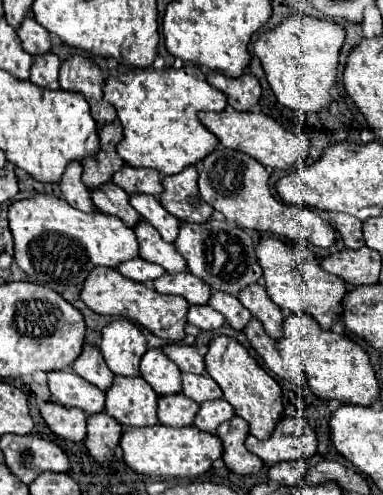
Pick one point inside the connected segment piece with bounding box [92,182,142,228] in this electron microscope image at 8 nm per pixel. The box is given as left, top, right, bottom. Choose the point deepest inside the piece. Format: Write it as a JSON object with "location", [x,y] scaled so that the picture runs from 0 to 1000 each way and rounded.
{"location":[287,402]}

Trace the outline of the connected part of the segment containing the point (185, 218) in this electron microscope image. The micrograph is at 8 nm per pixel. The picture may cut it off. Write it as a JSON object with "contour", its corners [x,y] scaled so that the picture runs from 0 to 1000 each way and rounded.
{"contour":[[[507,335],[480,339],[470,352],[428,360],[428,388],[418,392],[418,412],[460,436],[470,448],[543,448],[554,420],[517,396],[517,347]]]}

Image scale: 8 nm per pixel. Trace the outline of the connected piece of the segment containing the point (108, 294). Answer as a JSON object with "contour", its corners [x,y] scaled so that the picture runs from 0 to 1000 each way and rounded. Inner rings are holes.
{"contour":[[[245,541],[235,558],[225,562],[225,574],[214,582],[214,610],[266,638],[303,638],[345,646],[381,667],[392,667],[402,679],[470,691],[486,683],[480,659],[486,659],[486,634],[491,634],[491,610],[465,598],[423,598],[402,590],[386,574],[350,574],[350,566],[329,566],[308,545],[298,541]]]}

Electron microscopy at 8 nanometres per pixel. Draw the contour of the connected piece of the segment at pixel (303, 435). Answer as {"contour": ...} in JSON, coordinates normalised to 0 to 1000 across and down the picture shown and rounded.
{"contour":[[[736,844],[700,889],[642,885],[642,905],[695,937],[804,929],[825,917],[825,877],[794,844]]]}

